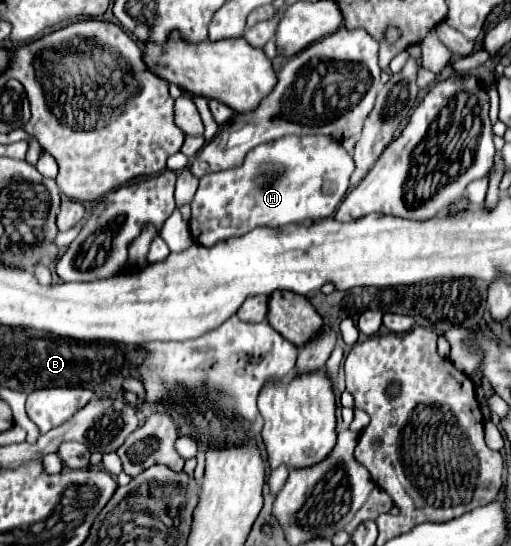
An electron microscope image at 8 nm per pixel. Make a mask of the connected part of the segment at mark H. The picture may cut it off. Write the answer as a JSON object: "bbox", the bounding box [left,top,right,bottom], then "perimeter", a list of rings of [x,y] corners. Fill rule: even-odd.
{"bbox":[189,136,353,246],"perimeter":[[[285,136],[261,146],[255,146],[247,152],[243,164],[239,168],[207,174],[199,180],[199,188],[195,198],[191,200],[193,216],[189,220],[191,234],[195,242],[203,246],[217,244],[219,240],[227,240],[231,236],[243,236],[257,226],[273,226],[281,228],[285,224],[295,224],[303,220],[321,220],[333,216],[335,208],[343,200],[349,178],[353,172],[353,158],[347,154],[339,140],[331,136]]]}

